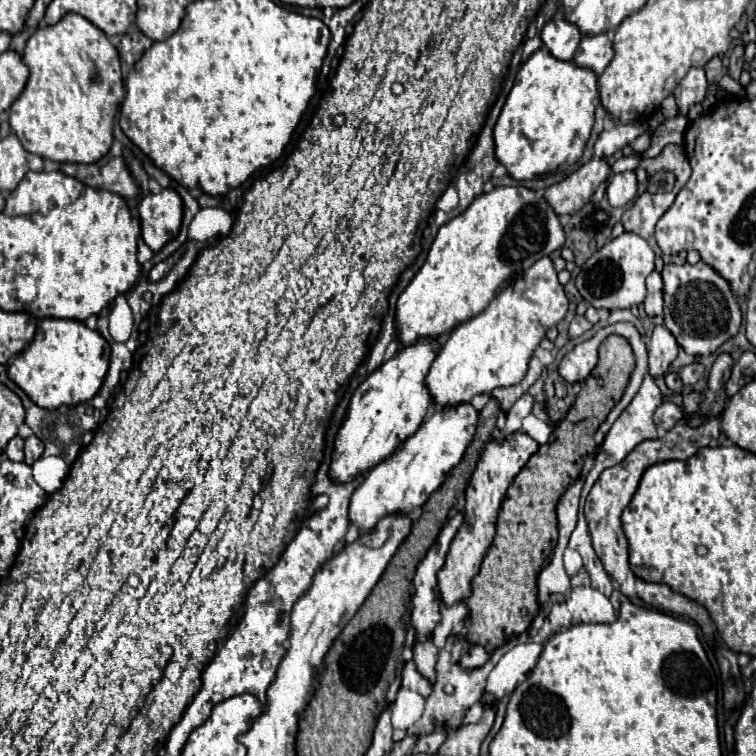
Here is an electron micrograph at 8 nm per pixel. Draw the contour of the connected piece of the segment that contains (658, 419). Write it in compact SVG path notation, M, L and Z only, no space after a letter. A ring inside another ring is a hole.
M662 402L656 412L654 412L654 424L664 428L664 430L672 430L684 416L684 410L680 406L676 406L674 402Z

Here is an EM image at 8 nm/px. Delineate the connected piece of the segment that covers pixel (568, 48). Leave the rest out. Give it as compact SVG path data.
M560 18L560 20L550 20L542 28L540 38L552 56L556 56L558 60L572 60L582 40L582 32L570 20Z

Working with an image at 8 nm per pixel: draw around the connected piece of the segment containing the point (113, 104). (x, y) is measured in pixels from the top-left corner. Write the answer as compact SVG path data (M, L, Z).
M66 14L58 24L38 28L28 38L22 60L30 68L30 78L10 108L10 126L18 140L22 140L22 146L54 162L94 164L104 158L112 146L114 118L124 100L120 58L106 34L80 14Z

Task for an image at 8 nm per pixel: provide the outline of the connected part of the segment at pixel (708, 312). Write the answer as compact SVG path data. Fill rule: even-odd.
M706 262L698 264L666 264L662 270L664 280L664 326L692 356L710 356L726 340L736 336L742 324L740 300L732 292L730 282L724 280Z

